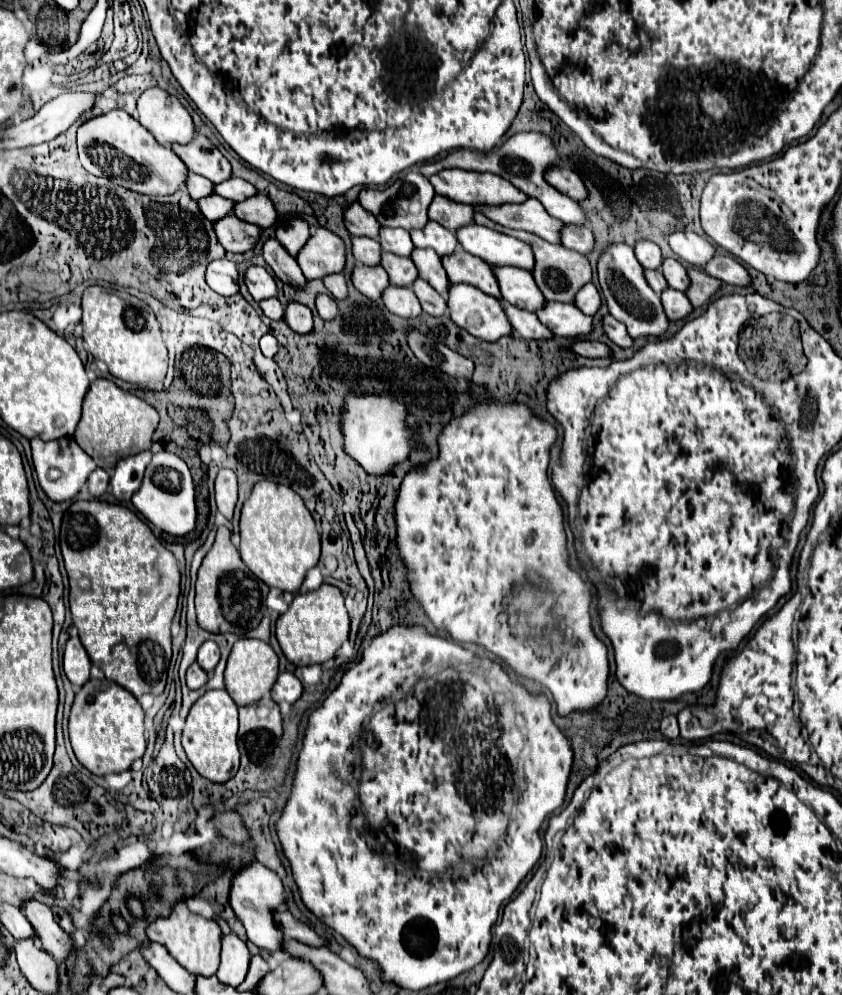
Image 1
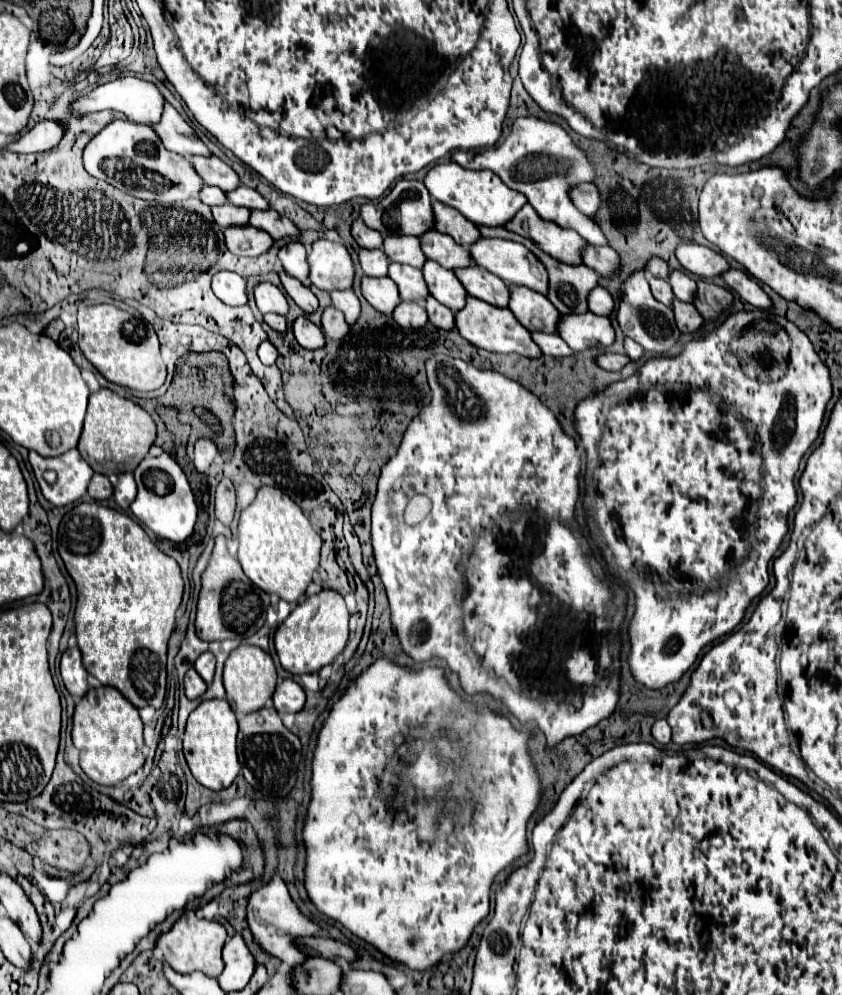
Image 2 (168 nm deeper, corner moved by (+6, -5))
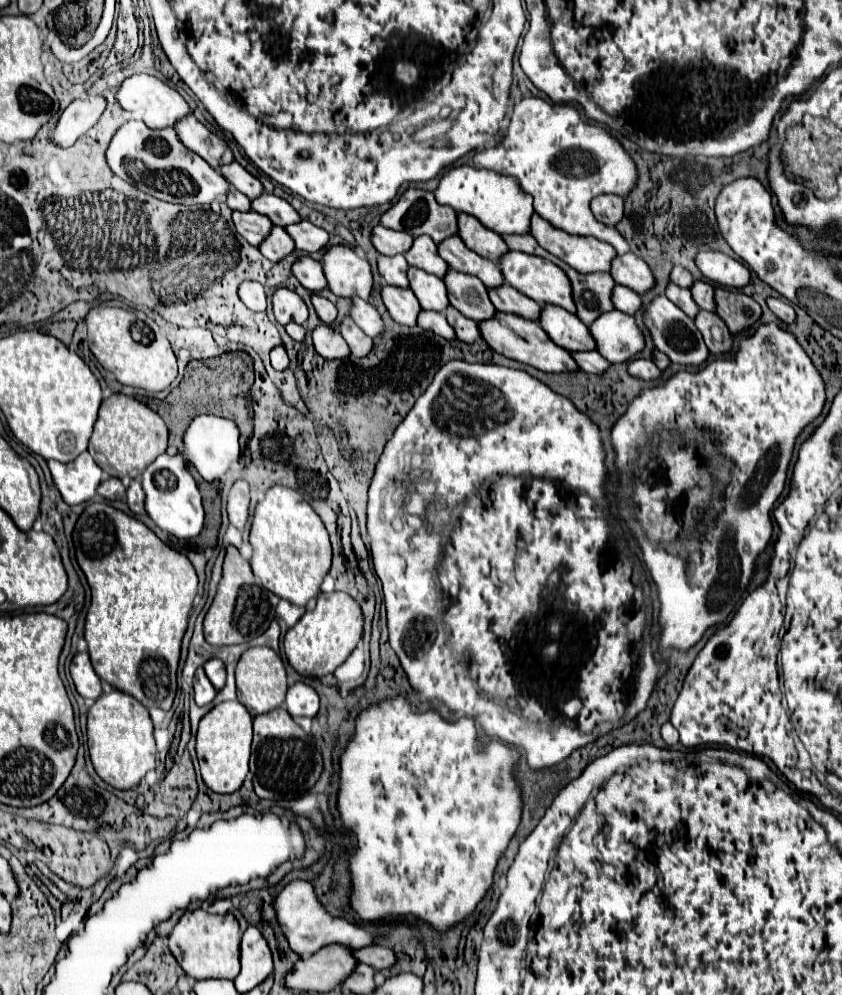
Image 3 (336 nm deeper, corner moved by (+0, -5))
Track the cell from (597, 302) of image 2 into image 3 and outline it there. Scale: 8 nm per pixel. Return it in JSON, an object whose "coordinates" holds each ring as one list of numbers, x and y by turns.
{"coordinates":[[616,285,614,287,612,301,614,301,618,311,624,311,628,315,634,315,642,307,642,297,636,291,632,291,632,289,624,287,624,285]]}

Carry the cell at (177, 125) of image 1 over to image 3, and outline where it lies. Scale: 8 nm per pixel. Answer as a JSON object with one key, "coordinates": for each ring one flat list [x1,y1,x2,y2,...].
{"coordinates":[[188,115,182,121,178,121,176,131,180,135,180,141,188,149,198,153,204,161,208,161,208,165,212,165,214,169,234,161,234,155,228,143,220,139,216,133,212,133,208,127,204,127,194,115]]}

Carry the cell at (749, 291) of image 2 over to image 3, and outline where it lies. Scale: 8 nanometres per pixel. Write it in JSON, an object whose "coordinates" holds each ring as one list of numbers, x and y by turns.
{"coordinates":[[768,299,768,307,774,311,774,315,782,321,782,323,794,323,796,321,796,311,792,309,792,305,788,305,786,301,780,301,780,299]]}

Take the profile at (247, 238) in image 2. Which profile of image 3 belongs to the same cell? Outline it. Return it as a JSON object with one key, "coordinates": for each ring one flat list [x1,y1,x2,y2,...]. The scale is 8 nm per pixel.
{"coordinates":[[274,227,270,237,264,239,264,243,260,245,260,251,264,257,268,257,270,261,280,261,284,259,286,255,290,255,294,251,294,243,292,243,292,237,282,229,282,227]]}

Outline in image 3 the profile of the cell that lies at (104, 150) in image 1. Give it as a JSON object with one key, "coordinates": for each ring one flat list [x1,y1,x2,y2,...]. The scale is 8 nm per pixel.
{"coordinates":[[128,121,118,129,108,147,108,165,118,177,126,179,140,191,168,203,204,205,224,201,230,189,230,183,220,171,212,169,200,155,184,147,174,127,150,129,144,125,144,121]]}

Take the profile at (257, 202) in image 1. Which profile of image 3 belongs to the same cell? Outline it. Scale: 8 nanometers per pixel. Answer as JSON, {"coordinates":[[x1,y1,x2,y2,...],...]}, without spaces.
{"coordinates":[[300,221,296,225,288,225,286,231,292,235,296,249,300,249,306,255,322,251,324,247,328,247,328,241,330,241,330,233,316,227,310,221]]}

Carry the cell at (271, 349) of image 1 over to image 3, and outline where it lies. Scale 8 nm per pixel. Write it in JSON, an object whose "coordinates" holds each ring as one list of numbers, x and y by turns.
{"coordinates":[[276,347,272,353,270,353,270,359,272,359,272,367,282,371,288,367,288,355,284,351,284,347]]}

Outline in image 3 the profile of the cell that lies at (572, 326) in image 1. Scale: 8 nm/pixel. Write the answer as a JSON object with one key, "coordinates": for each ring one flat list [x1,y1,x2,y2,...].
{"coordinates":[[610,311,600,315,590,333,596,339,596,349,610,363,626,363,644,349,644,333,632,315]]}

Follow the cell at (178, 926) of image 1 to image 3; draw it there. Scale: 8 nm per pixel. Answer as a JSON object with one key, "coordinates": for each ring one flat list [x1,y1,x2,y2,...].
{"coordinates":[[204,909,186,911,186,915,182,915,172,935,168,937,168,945,186,975,194,979,234,979,240,973,240,925,230,911,224,915,214,915]]}

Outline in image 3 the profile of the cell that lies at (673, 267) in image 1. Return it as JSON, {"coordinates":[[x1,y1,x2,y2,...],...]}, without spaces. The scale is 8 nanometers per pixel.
{"coordinates":[[696,281,692,285,692,297,696,301,696,305,700,309,706,309,706,311,716,311,716,301,714,301,714,287,710,283,704,283,704,281]]}

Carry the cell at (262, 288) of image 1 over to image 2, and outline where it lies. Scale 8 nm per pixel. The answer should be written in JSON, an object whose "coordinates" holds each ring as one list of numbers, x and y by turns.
{"coordinates":[[258,283,254,287,254,299,262,313,278,313,278,315,288,313,288,303,284,293,272,283]]}

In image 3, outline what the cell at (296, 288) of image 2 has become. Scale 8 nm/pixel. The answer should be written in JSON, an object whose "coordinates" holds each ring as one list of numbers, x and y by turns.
{"coordinates":[[314,295,314,297,312,297,312,305,314,305,318,317,320,317,324,323,334,323,334,321,336,321,338,309,334,307,334,303,330,303,330,301,324,299,324,297]]}

